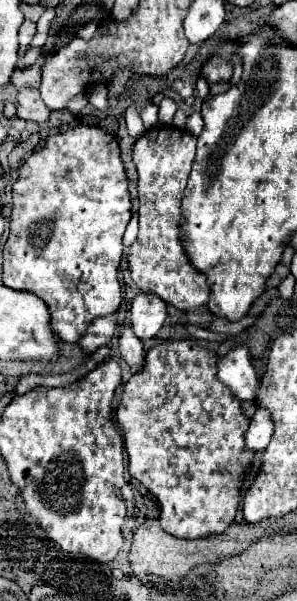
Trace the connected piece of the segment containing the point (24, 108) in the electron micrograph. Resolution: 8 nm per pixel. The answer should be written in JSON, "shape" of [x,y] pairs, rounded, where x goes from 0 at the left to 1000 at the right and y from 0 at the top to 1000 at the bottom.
{"shape":[[[81,146],[61,153],[61,196],[74,200],[108,200],[108,203],[155,203],[168,193],[168,183],[135,163],[135,153],[114,146]]]}

